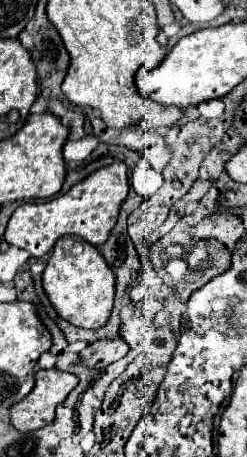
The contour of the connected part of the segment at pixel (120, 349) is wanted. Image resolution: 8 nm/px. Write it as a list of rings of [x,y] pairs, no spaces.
[[[114,337],[114,339],[100,339],[90,343],[80,355],[88,367],[104,369],[116,359],[122,359],[126,353],[128,353],[128,343],[122,337]]]

